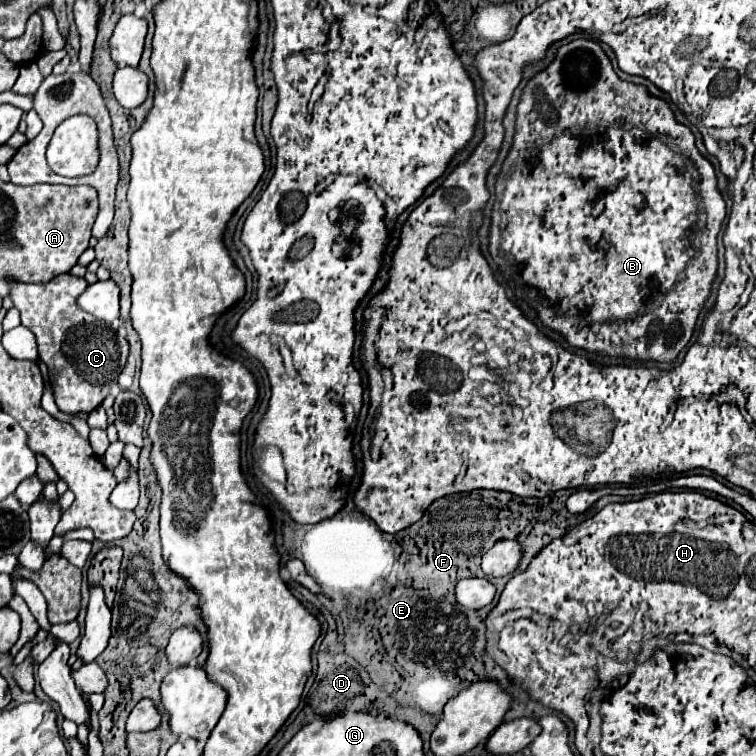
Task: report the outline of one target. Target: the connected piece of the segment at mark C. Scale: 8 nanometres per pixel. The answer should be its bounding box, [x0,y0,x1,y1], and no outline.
[3,265,121,413]

